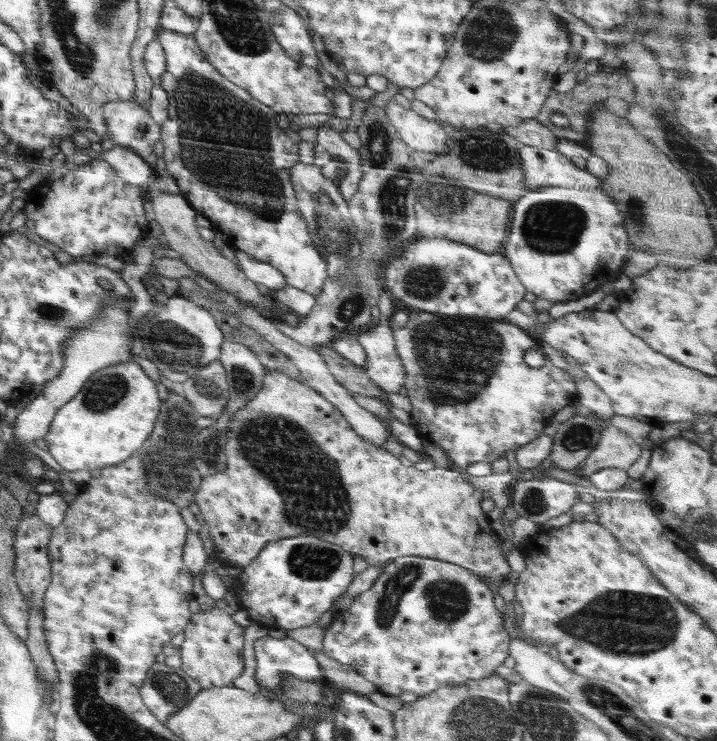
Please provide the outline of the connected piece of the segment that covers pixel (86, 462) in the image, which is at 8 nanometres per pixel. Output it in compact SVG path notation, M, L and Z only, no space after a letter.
M138 364L111 365L92 374L80 393L56 412L43 442L64 471L85 470L98 478L106 466L121 464L141 450L154 431L160 406L156 383Z

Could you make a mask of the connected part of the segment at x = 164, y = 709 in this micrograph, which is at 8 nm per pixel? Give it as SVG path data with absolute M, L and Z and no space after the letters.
M155 662L145 674L139 693L148 710L166 724L168 715L182 709L201 689L181 668Z

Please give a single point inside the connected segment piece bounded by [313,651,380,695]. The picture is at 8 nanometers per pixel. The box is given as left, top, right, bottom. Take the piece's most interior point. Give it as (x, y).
(345, 676)

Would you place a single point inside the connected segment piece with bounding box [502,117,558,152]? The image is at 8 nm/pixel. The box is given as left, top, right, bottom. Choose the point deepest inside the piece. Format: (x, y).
(531, 132)

